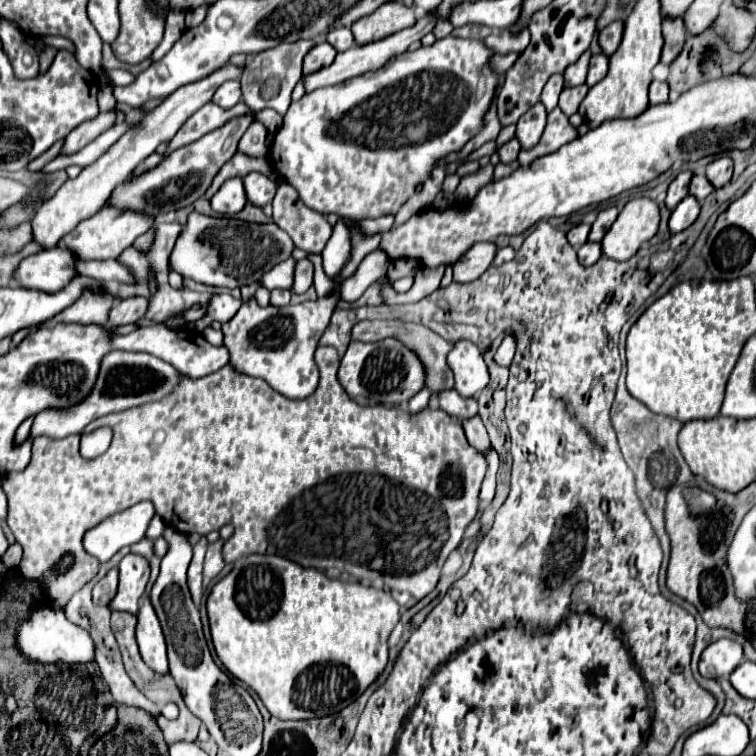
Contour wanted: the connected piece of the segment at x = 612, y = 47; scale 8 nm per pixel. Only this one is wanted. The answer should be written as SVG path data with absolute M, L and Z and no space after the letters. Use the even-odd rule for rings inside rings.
M613 22L599 32L599 44L603 48L603 54L611 56L617 50L617 46L621 44L621 30L623 30L623 22Z

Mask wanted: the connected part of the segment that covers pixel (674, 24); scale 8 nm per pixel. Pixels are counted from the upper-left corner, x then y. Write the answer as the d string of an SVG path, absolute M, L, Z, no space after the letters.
M665 18L663 20L663 54L661 62L671 64L675 56L681 52L685 42L685 22L683 18Z

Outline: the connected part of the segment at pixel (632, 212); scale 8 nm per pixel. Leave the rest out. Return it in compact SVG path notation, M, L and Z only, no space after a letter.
M629 200L601 242L603 254L611 260L629 260L643 242L657 234L659 220L661 214L655 200Z

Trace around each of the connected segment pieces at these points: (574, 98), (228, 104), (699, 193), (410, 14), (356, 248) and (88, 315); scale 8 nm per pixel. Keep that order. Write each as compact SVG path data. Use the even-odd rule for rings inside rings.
M583 84L583 86L575 86L575 88L565 88L561 92L561 96L559 96L559 108L563 110L565 116L571 116L571 114L577 112L579 104L587 96L587 90L589 90L589 86Z
M231 80L231 82L225 82L217 88L215 96L213 96L213 102L221 108L233 108L237 102L241 102L241 86L237 80Z
M695 174L691 184L689 184L689 194L695 196L699 202L703 202L711 192L715 190L713 184L709 184L709 180L705 178L705 174Z
M385 2L385 6L379 6L377 12L363 16L353 24L353 36L359 46L387 38L389 34L395 34L403 28L413 26L417 22L417 14L413 8L407 8L401 2Z
M347 220L347 224L351 226L351 232L353 232L353 254L351 254L351 260L349 264L343 268L341 276L337 280L345 280L347 276L351 276L355 270L357 270L357 264L363 260L365 254L377 250L379 246L379 240L381 240L381 234L375 234L371 238L363 238L357 230L355 230L355 222L353 220Z
M85 292L73 306L63 310L57 322L79 322L79 324L107 324L107 312L113 306L115 296L109 292Z

